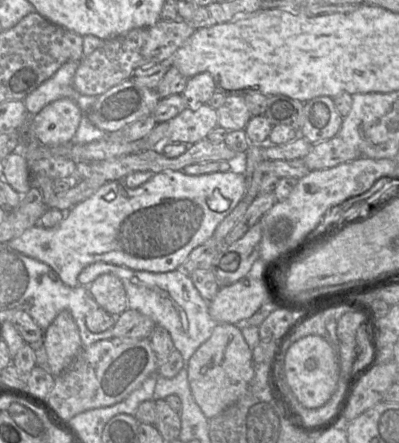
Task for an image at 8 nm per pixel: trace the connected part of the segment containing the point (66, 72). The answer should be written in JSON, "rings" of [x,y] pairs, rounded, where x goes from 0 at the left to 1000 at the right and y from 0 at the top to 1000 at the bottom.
{"rings":[[[201,138],[165,140],[123,178],[60,221],[58,230],[75,260],[93,257],[115,237],[153,221],[183,226],[206,253],[221,253],[246,217],[203,212],[183,196],[183,176],[198,142]]]}

